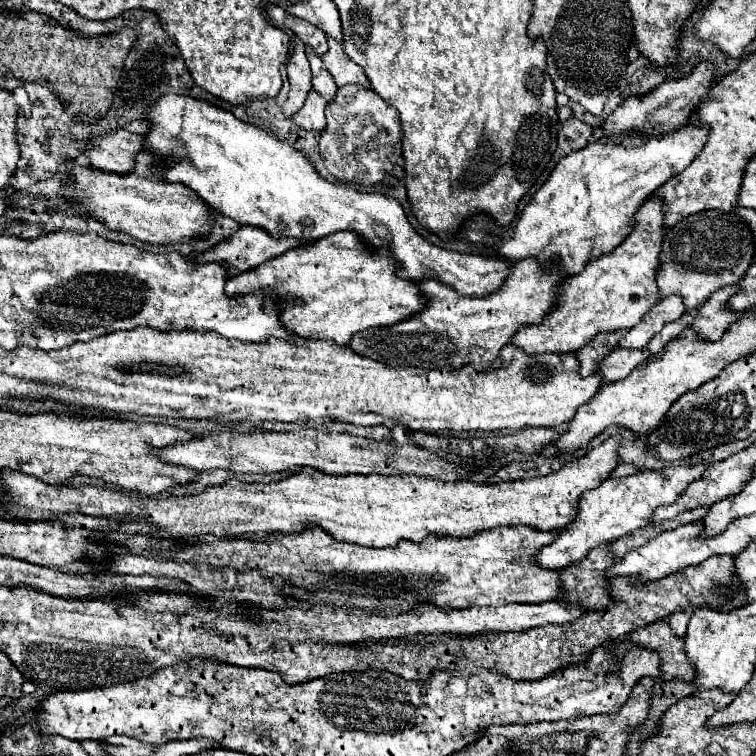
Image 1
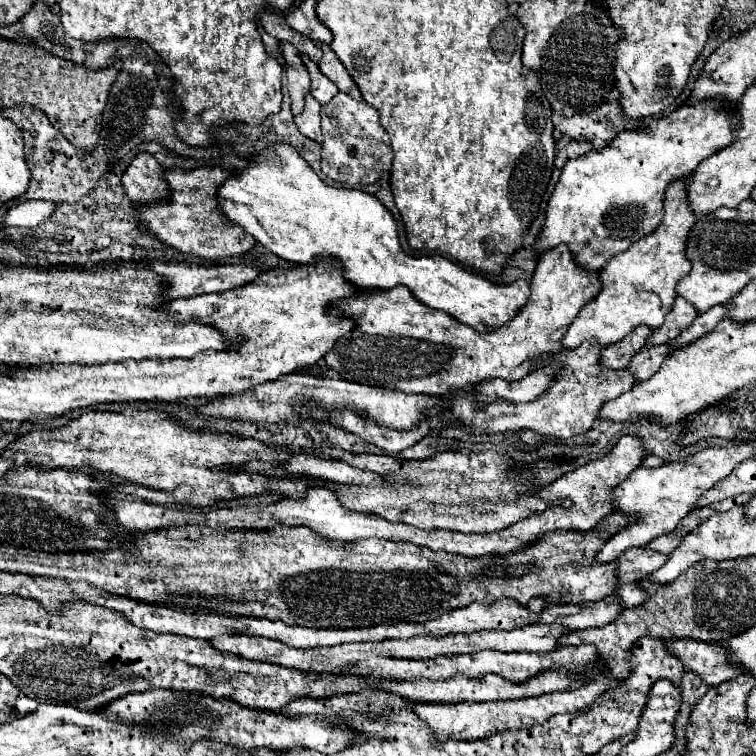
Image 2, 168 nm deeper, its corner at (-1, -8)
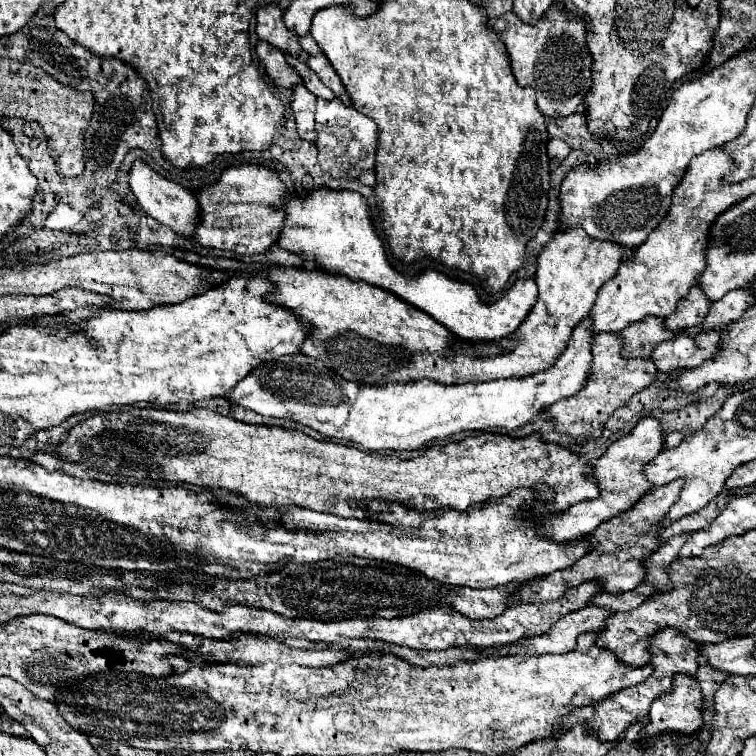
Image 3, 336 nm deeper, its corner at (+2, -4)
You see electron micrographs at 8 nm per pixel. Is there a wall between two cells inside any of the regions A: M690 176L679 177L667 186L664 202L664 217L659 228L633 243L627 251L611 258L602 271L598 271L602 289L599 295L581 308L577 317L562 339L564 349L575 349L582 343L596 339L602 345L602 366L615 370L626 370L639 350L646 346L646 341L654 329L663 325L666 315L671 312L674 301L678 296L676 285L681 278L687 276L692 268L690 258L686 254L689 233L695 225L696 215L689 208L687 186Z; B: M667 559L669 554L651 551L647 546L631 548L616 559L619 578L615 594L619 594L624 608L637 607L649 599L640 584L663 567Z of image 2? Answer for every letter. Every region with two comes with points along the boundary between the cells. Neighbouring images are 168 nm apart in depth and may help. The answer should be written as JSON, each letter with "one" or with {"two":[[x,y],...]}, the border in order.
{"A":{"two":[[653,329],[647,325],[639,325],[618,341],[602,347]]},"B":"one"}

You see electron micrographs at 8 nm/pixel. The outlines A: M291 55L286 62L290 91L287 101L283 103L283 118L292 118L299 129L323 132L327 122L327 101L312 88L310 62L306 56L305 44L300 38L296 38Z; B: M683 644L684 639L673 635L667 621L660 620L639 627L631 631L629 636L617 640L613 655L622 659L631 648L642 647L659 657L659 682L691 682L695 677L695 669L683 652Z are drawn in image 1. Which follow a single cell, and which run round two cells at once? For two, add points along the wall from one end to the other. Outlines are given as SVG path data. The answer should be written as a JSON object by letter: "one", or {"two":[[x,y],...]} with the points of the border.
{"A":{"two":[[313,88],[306,95],[302,106],[290,117]]},"B":"one"}

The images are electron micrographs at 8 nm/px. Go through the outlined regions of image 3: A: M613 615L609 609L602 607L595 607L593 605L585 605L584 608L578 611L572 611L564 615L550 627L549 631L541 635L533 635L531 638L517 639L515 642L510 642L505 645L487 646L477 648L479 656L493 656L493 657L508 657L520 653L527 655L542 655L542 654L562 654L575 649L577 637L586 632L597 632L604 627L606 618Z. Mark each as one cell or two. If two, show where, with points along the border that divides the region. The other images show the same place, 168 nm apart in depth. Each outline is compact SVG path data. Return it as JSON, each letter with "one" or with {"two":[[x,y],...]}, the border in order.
{"A":"one"}

